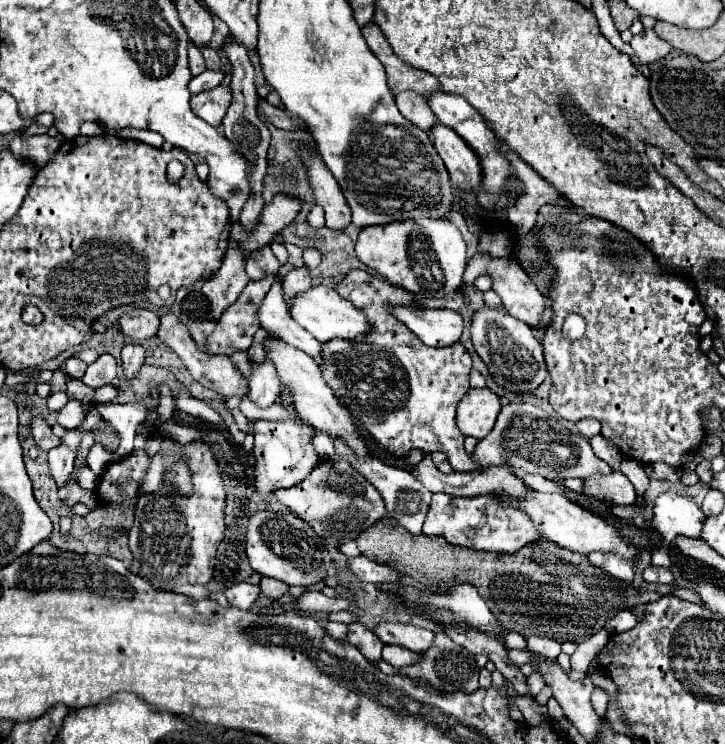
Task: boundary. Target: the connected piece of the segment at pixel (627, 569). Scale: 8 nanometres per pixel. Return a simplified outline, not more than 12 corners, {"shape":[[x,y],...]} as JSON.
{"shape":[[594,551],[593,564],[623,582],[633,582],[633,566],[619,554]]}

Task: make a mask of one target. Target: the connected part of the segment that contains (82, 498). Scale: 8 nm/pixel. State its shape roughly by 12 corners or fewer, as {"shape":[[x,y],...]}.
{"shape":[[73,478],[59,490],[67,506],[84,503],[95,510],[95,494]]}

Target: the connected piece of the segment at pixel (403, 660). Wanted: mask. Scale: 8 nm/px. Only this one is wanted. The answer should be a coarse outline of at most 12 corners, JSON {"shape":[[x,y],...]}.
{"shape":[[395,644],[383,646],[385,662],[399,670],[421,656]]}

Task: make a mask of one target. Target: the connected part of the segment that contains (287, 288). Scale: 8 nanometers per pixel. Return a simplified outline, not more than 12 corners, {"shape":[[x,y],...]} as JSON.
{"shape":[[295,268],[283,278],[283,298],[293,298],[311,288],[307,268]]}

